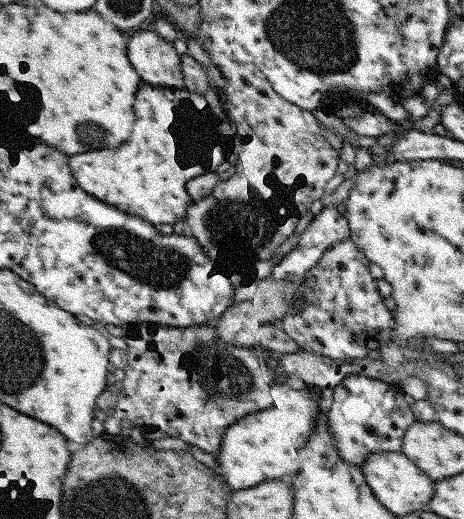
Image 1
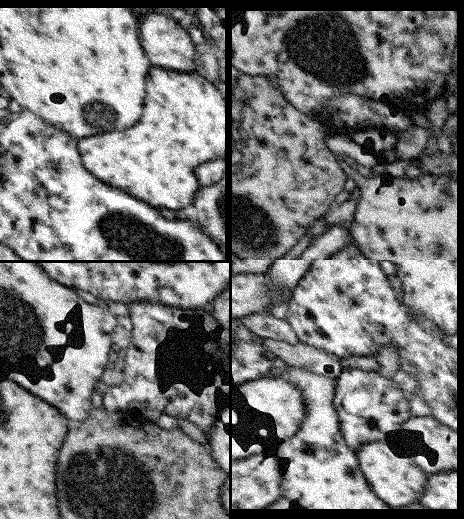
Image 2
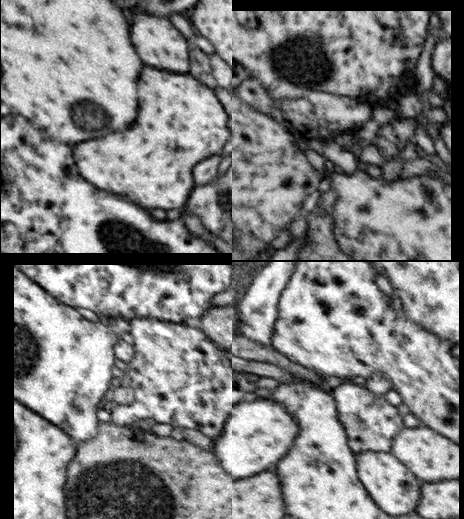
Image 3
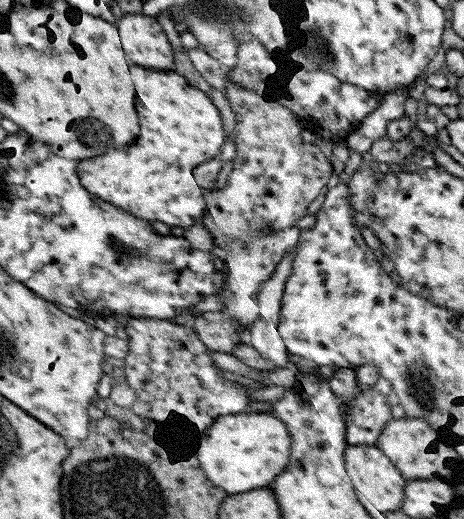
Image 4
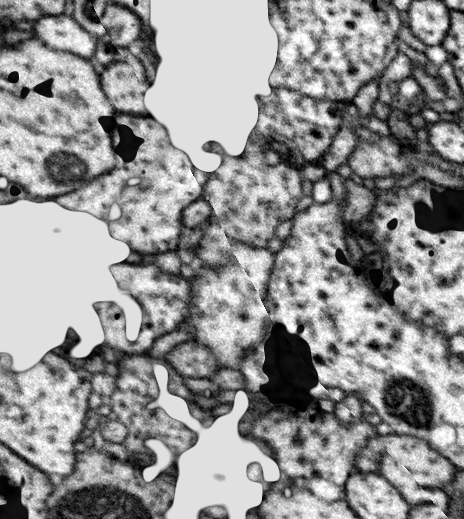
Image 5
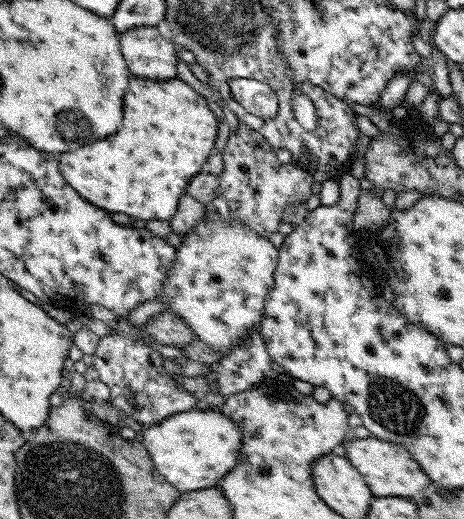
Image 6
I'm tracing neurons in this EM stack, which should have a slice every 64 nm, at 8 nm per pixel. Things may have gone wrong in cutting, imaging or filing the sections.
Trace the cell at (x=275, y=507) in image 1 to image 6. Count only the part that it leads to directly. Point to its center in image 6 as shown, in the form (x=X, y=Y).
(x=203, y=518)

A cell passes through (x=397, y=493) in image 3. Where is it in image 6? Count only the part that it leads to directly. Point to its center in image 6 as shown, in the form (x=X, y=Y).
(x=341, y=488)

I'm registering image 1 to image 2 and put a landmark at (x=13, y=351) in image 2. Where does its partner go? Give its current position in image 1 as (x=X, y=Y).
(x=10, y=376)

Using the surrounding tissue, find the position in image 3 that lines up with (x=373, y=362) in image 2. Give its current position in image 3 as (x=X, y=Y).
(x=368, y=379)

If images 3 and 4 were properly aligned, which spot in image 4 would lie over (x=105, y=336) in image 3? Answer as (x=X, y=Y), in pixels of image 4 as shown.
(x=96, y=334)

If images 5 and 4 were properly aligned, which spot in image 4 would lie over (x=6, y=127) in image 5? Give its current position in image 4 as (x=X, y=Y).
(x=34, y=85)

